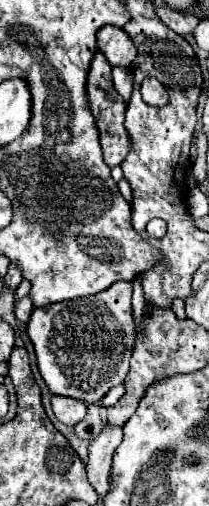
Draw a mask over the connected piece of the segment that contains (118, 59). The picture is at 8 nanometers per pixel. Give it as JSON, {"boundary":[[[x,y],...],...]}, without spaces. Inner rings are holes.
{"boundary":[[[106,25],[98,31],[98,49],[106,55],[112,67],[130,67],[136,59],[136,45],[120,27]]]}

